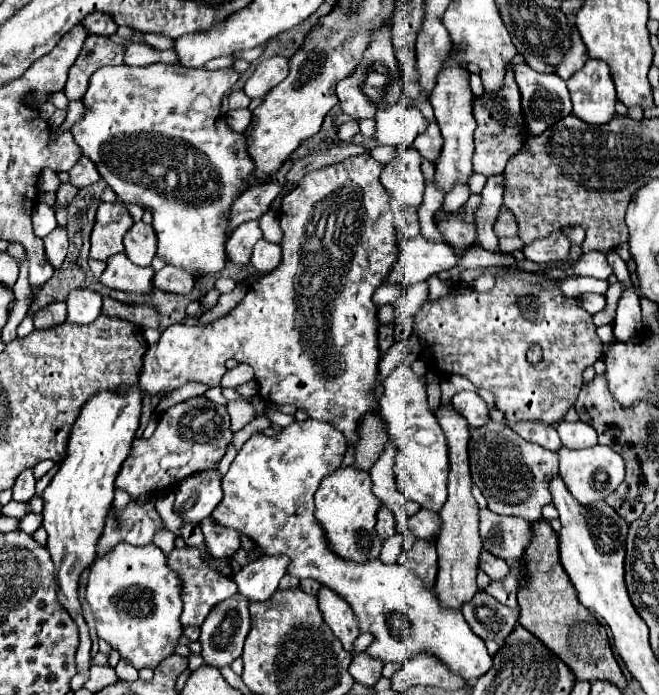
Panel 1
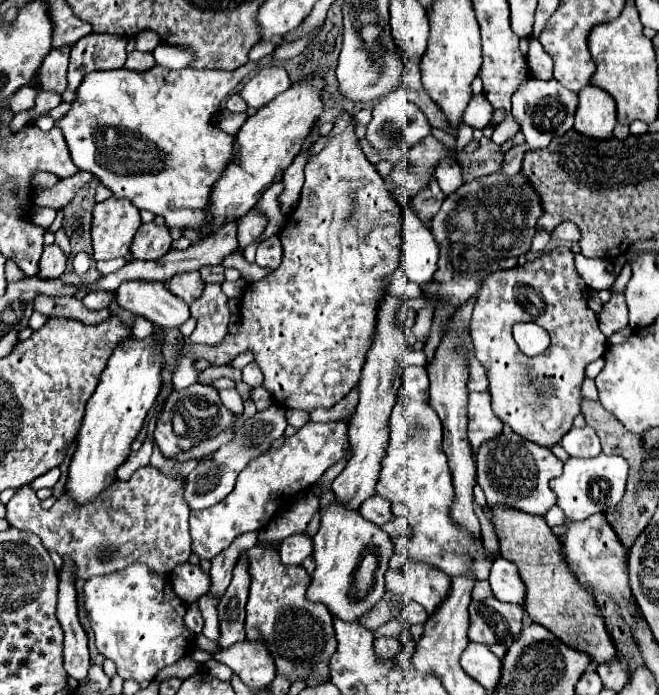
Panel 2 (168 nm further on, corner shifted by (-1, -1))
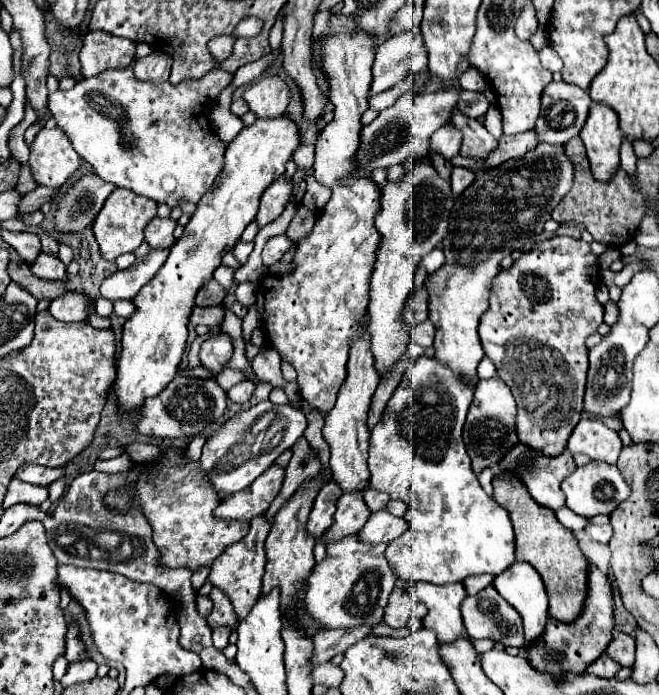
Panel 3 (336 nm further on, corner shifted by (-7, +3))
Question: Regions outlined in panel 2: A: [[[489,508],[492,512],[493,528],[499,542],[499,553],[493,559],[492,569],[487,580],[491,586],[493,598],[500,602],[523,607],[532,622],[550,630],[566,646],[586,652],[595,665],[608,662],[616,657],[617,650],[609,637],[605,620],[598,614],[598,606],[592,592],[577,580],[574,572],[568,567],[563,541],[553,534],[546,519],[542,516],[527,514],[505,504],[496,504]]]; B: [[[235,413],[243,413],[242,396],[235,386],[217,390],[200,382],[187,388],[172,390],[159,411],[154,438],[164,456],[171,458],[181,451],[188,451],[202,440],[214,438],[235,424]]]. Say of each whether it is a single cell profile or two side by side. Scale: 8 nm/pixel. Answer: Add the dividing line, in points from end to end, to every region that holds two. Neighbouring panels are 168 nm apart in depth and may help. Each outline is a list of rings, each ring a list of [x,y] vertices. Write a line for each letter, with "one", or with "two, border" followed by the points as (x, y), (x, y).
A: two, border (498, 553), (517, 568), (526, 591), (523, 607)
B: two, border (219, 391), (218, 395), (221, 401), (234, 413)

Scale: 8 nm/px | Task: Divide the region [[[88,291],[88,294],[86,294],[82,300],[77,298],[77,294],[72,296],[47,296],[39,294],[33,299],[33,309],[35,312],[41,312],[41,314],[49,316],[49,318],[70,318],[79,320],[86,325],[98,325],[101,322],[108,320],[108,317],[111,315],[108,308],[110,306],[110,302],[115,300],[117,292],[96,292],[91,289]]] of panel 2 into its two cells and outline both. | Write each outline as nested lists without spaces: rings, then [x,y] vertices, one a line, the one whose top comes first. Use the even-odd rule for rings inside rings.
[[[88,290],[88,294],[82,299],[84,306],[88,307],[88,310],[100,310],[108,309],[110,302],[115,300],[117,292],[96,292],[93,290]]]
[[[77,294],[72,296],[36,295],[33,309],[49,318],[61,317],[79,320],[86,325],[98,325],[108,320],[111,312],[108,309],[88,310]]]

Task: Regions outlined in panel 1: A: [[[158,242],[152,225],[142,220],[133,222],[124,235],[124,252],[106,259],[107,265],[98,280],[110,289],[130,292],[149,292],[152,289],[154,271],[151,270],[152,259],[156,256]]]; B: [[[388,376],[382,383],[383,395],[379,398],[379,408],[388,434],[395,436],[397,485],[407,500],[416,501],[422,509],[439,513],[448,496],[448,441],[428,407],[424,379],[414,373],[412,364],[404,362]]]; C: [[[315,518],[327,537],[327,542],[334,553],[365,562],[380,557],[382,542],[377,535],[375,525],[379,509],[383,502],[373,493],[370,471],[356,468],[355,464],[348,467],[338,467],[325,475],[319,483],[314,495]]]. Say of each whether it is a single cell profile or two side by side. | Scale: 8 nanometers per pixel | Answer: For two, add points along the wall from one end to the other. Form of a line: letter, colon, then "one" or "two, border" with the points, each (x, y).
A: two, border (124, 251), (136, 264), (150, 266)
B: one
C: one

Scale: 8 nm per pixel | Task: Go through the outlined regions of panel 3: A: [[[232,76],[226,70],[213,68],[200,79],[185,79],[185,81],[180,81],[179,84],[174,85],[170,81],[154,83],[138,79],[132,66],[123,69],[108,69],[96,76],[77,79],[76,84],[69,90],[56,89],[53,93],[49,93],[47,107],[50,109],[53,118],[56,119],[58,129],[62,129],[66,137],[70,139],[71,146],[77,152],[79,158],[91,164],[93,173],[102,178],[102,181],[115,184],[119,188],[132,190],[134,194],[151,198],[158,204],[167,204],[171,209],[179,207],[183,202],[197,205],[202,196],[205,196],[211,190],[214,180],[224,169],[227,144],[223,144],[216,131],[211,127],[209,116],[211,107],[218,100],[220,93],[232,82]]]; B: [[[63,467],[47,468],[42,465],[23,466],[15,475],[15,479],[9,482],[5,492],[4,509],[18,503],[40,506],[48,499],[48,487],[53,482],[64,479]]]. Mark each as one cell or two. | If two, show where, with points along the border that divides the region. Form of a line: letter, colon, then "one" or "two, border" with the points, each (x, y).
A: one
B: two, border (15, 479), (18, 478), (46, 487)

